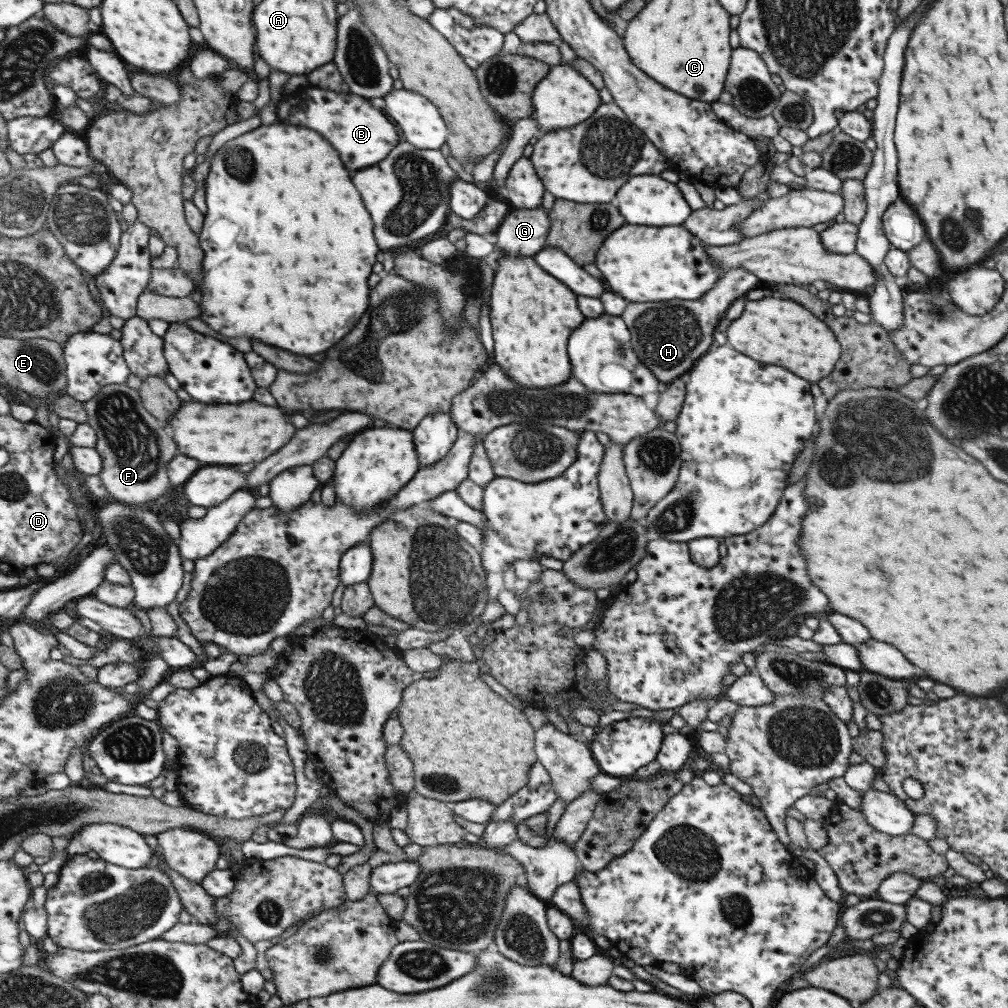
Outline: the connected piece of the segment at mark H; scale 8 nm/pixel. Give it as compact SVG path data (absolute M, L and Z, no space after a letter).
M730 268L713 283L713 286L702 294L701 298L691 301L669 300L669 302L651 302L651 304L627 304L623 310L621 318L629 330L631 346L639 358L639 362L657 378L662 384L666 384L678 377L684 377L691 369L691 366L699 360L700 356L707 351L707 348L713 346L711 334L716 330L720 322L719 318L726 314L725 310L735 298L744 298L749 290L759 287L761 282L756 276L749 274L744 268Z

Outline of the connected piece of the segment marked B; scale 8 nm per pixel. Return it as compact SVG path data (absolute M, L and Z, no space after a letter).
M311 86L306 89L305 96L307 100L301 106L290 106L281 99L276 107L277 121L291 122L291 126L305 126L321 134L339 152L343 166L347 166L349 170L361 170L383 160L398 143L396 126L391 124L379 108L373 107L371 100L363 99L351 92L342 94Z

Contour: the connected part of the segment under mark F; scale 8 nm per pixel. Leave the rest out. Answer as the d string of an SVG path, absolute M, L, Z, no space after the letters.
M124 384L103 386L82 405L86 423L96 435L94 450L102 460L98 474L102 487L113 501L149 508L170 485L165 466L175 454L175 444L165 434L165 424L143 408L138 391Z

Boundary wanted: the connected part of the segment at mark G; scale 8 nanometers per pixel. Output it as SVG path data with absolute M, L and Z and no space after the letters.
M539 205L534 209L510 208L496 228L496 246L500 255L532 257L546 246L550 220Z

